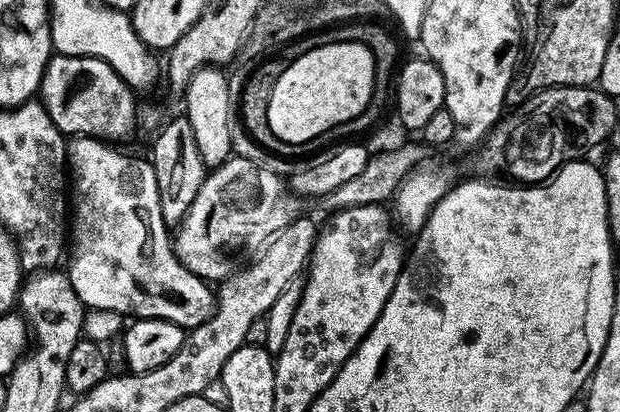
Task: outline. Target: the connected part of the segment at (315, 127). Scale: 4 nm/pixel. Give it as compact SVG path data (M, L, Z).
M349 39L349 41L329 41L326 45L317 45L314 49L309 49L306 53L301 53L296 58L295 56L290 60L287 71L283 71L283 75L279 75L279 83L275 83L275 87L271 91L271 103L267 107L267 119L269 126L273 132L274 138L278 142L286 141L289 145L305 145L308 141L313 141L316 137L324 135L328 129L333 129L336 125L345 125L348 121L353 121L365 108L369 105L369 100L375 97L375 82L377 80L377 65L373 61L371 51L367 47L363 47L363 43L359 43L356 39Z

